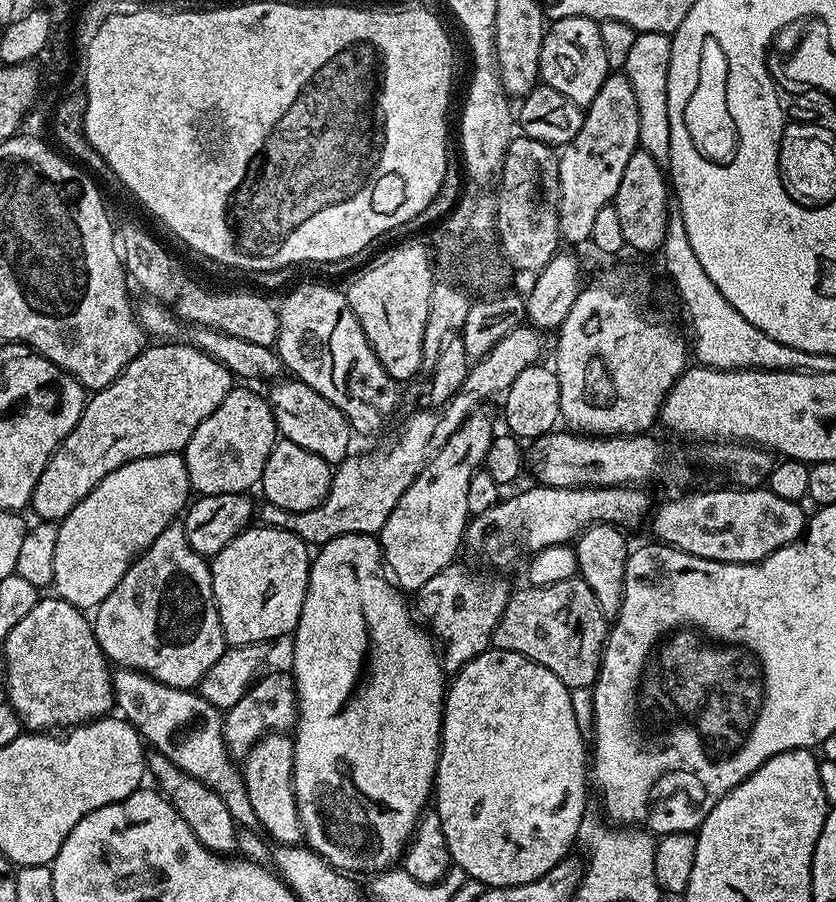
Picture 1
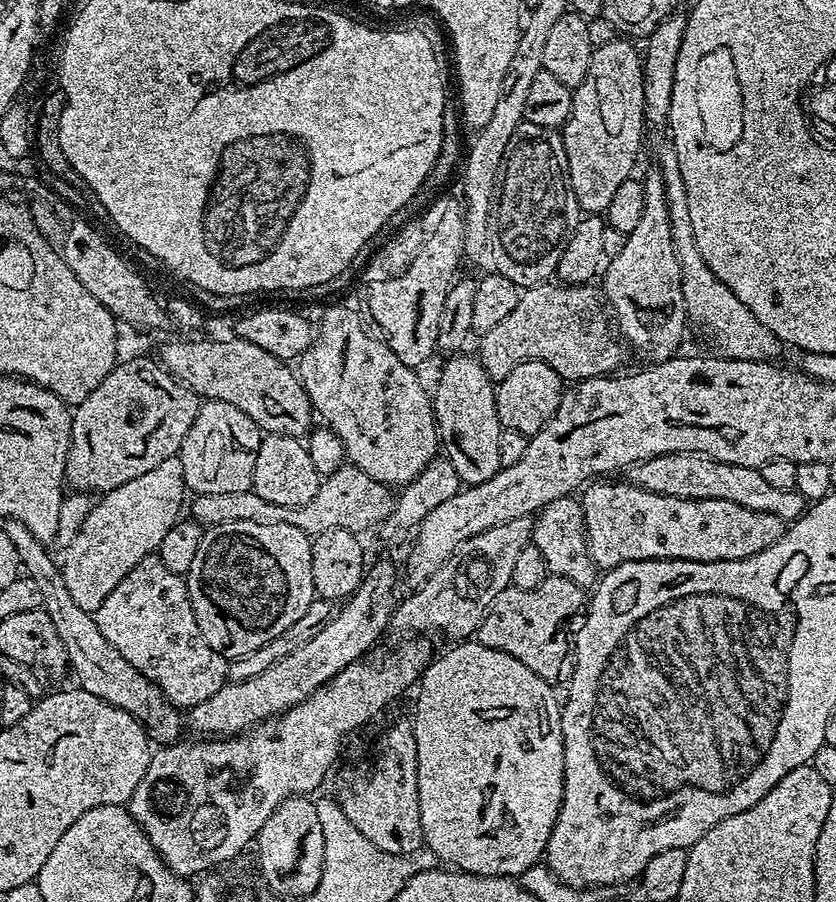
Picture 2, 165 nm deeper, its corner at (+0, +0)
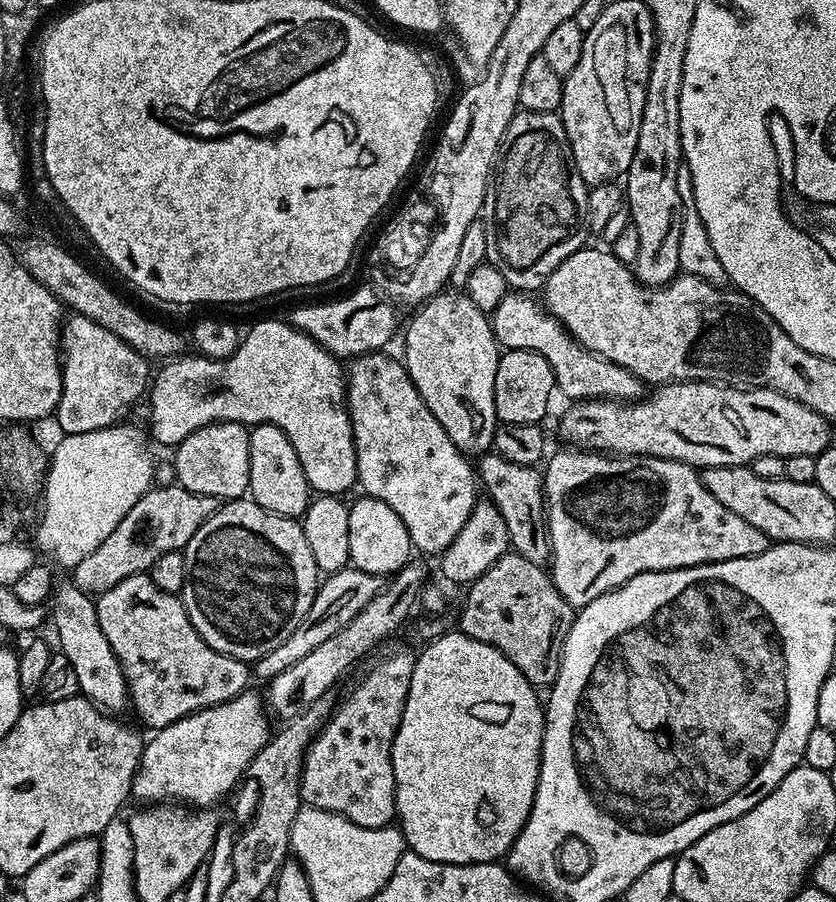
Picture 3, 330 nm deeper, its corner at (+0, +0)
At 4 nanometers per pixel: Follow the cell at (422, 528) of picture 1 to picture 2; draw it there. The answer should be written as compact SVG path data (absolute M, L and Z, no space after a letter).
M388 560L378 561L373 568L371 565L355 592L343 601L344 609L341 612L339 609L322 626L322 630L318 630L318 634L310 638L310 642L304 642L302 646L298 646L298 650L286 654L282 662L274 662L270 670L257 674L255 678L246 678L246 682L229 682L222 690L218 690L218 694L214 694L214 698L206 698L206 702L191 708L191 727L193 724L200 734L208 738L238 736L310 698L314 690L318 690L323 684L329 684L338 673L346 670L346 666L371 653L381 641L380 635L389 631L392 614L396 610L396 572L398 576L398 568Z

